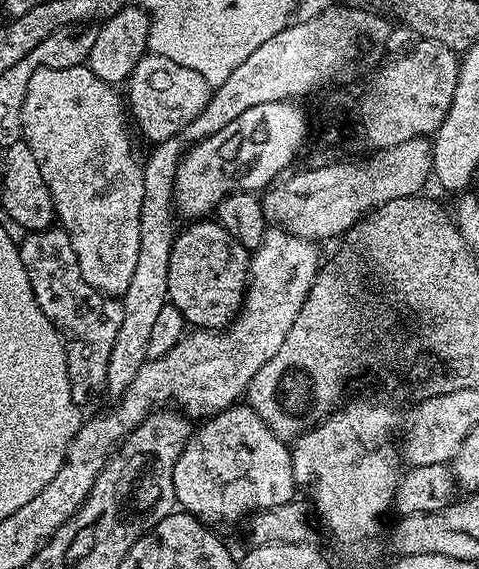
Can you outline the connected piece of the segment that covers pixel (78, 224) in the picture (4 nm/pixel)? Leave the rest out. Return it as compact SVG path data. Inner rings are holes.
M85 64L70 68L37 68L35 74L31 74L31 82L27 84L27 98L23 98L23 114L21 115L23 143L29 147L31 154L35 154L35 162L39 162L39 174L43 174L43 182L47 182L51 190L56 219L71 238L71 246L77 255L79 270L92 288L109 298L120 297L127 290L127 286L131 286L131 274L135 274L135 262L139 259L139 214L143 206L143 174L141 173L143 164L139 156L137 160L132 146L129 145L129 136L125 133L127 108L122 97L121 100L117 97L117 92L118 89L114 85L105 84Z

